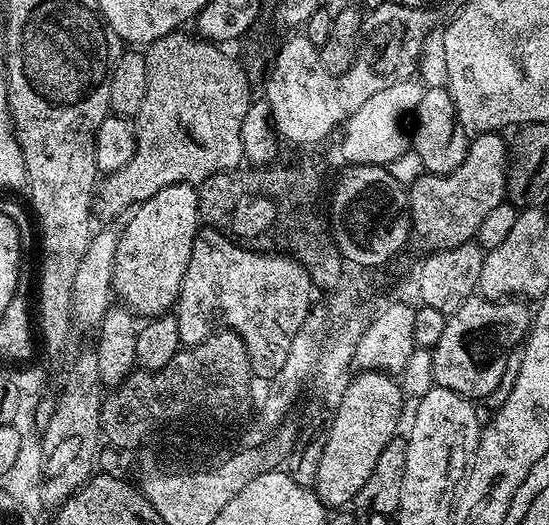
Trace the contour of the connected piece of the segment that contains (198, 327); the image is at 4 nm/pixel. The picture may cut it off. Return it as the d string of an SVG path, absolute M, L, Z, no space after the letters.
M199 228L176 306L180 339L183 346L189 347L216 331L232 331L240 335L248 351L253 376L273 379L284 367L292 339L296 339L296 331L311 311L310 289L308 271L296 258L247 249L217 229Z

